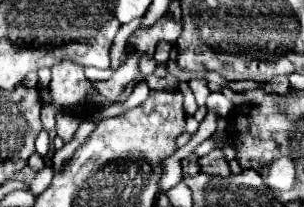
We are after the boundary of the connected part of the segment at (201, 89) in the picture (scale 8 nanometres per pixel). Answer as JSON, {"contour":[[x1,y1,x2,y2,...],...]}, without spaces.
{"contour":[[194,79,194,81,190,81,188,85,190,85,190,89,192,89,194,97,196,97,196,103,198,103,198,107,204,107,204,103,206,103,206,97,210,95,208,83,206,83,204,79]]}

